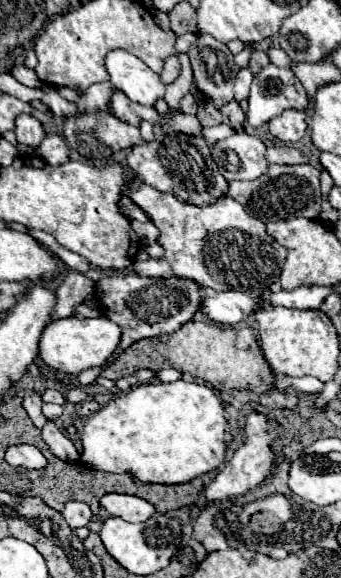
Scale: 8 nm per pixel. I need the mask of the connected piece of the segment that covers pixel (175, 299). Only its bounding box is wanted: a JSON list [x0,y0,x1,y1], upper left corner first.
[95,274,203,364]

